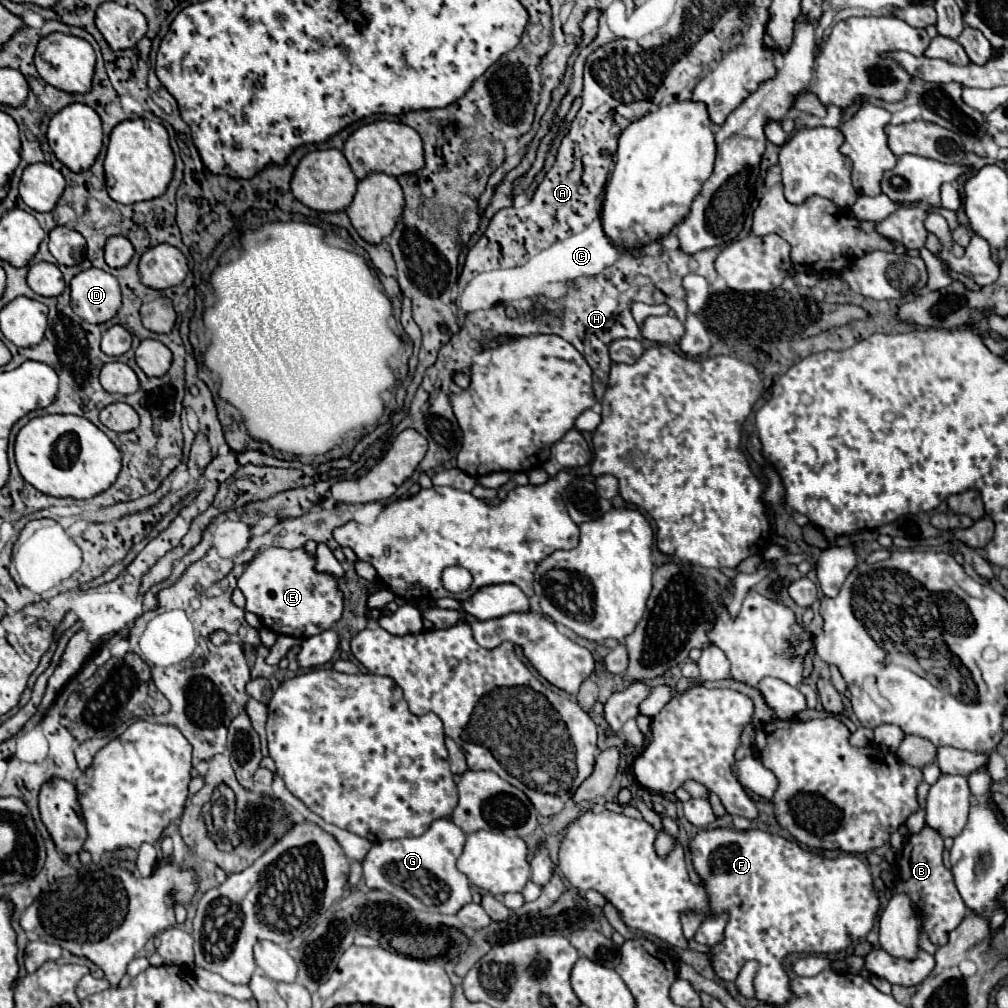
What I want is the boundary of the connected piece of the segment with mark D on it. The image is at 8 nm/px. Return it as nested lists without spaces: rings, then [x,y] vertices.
[[[87,269],[71,281],[71,307],[87,323],[105,323],[121,309],[119,281],[103,269]]]

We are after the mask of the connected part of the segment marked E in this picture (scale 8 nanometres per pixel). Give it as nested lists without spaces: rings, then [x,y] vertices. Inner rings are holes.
[[[265,549],[255,555],[255,559],[245,567],[237,581],[243,591],[247,605],[245,609],[255,613],[263,625],[279,635],[291,635],[297,639],[307,639],[319,635],[343,613],[343,595],[337,587],[335,577],[325,577],[313,569],[313,557],[305,549]]]

